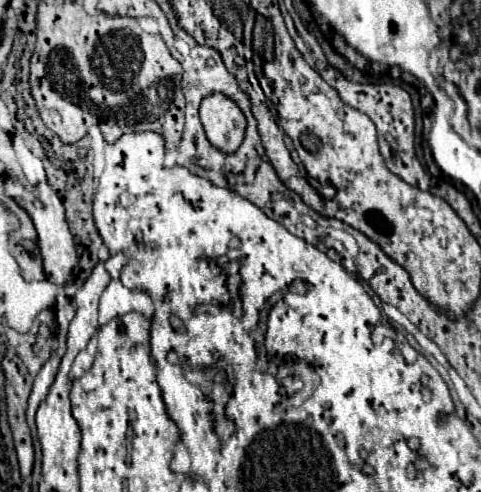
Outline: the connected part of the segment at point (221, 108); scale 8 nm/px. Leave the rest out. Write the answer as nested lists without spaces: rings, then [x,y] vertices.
[[[224,95],[206,97],[200,105],[200,121],[208,141],[216,149],[234,153],[240,147],[244,139],[246,119],[236,103],[232,103],[232,99]]]

